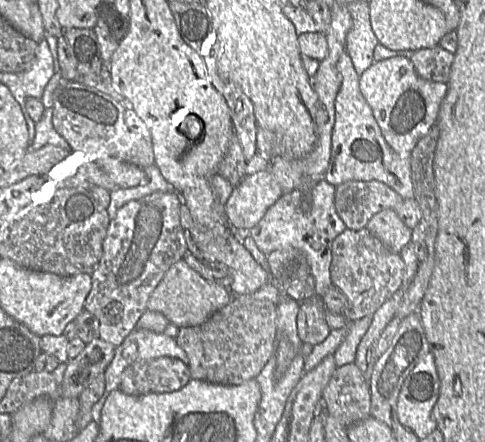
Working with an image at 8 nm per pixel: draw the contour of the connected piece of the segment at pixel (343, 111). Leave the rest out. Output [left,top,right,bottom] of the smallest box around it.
[322,51,413,198]

